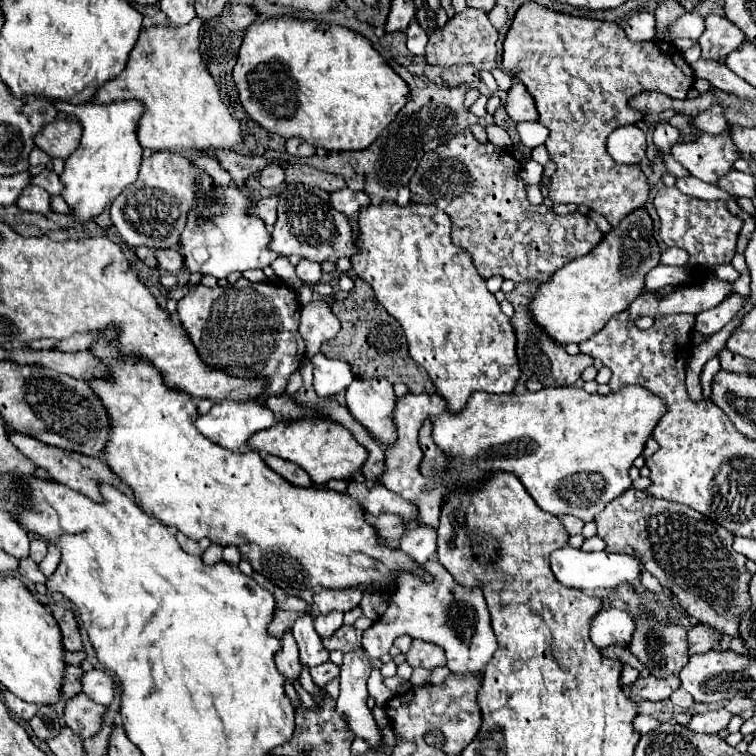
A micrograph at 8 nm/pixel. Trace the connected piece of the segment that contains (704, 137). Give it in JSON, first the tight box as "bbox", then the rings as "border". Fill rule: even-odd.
{"bbox":[669,113,741,185],"border":[[[675,113],[675,115],[669,119],[669,123],[671,123],[673,127],[677,127],[683,135],[693,135],[693,137],[695,137],[695,141],[677,143],[677,145],[671,149],[671,155],[673,155],[693,177],[697,177],[697,179],[701,179],[701,181],[705,181],[705,183],[713,183],[713,185],[715,185],[721,175],[729,173],[729,169],[733,167],[733,163],[735,163],[741,155],[739,155],[733,139],[731,139],[731,135],[729,135],[729,129],[725,129],[725,131],[719,133],[719,135],[711,135],[711,133],[705,133],[705,131],[693,127],[693,119],[695,119],[695,115],[685,115],[685,113]]]}

